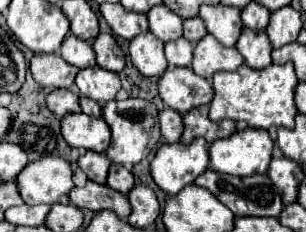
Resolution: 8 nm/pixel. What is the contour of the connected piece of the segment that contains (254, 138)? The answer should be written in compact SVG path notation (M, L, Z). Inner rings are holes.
M246 127L210 145L210 169L236 177L266 173L272 159L272 147L274 143L268 131Z

